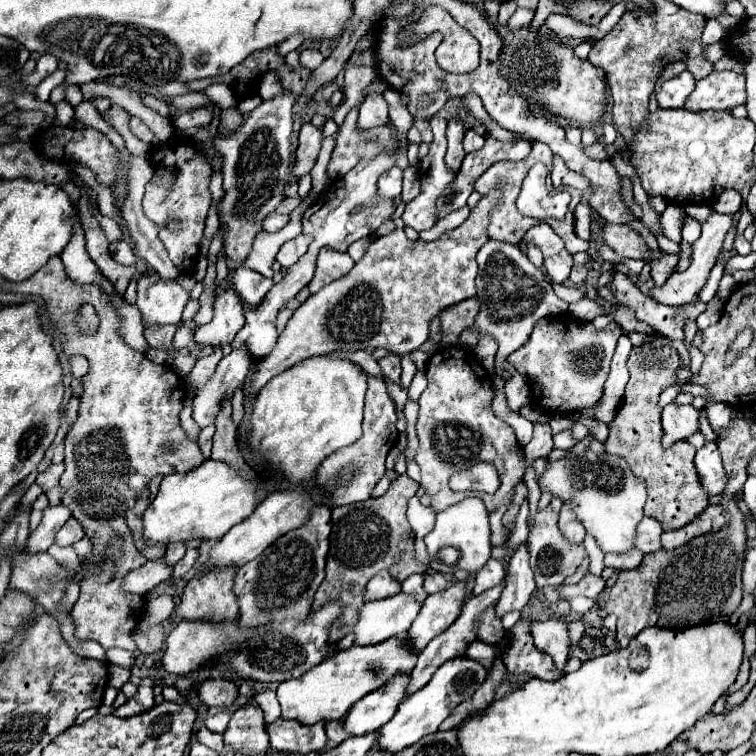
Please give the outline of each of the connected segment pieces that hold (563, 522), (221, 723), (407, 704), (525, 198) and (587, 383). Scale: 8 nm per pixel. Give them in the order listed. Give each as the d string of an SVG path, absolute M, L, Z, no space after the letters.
M563 503L563 507L561 507L559 529L563 531L563 535L565 535L571 543L581 543L583 537L585 537L583 523L577 519L577 515L575 515L575 511L571 509L569 503Z
M217 713L205 719L205 725L213 731L213 733L223 733L227 729L227 721L231 719L229 713Z
M467 657L449 659L435 671L431 681L423 689L415 691L399 705L399 711L395 713L391 723L387 723L387 727L381 727L379 749L399 753L401 747L409 747L411 743L419 741L421 737L435 733L439 729L439 725L453 713L453 709L459 703L473 697L473 693L485 683L485 679L487 679L487 669L479 661L473 661Z
M535 163L523 179L521 193L517 197L517 209L523 215L537 219L563 219L571 201L569 191L555 191L547 183L549 169L543 163Z
M567 313L545 317L535 323L529 341L513 351L507 361L529 381L535 401L547 413L567 415L581 407L591 407L601 399L609 363L621 335L623 329L615 321L597 331L591 323L577 321Z

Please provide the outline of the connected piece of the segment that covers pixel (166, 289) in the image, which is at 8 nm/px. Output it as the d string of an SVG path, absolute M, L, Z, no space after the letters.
M149 275L139 279L137 283L135 305L141 311L145 327L177 325L189 299L189 291L183 289L177 281L163 283L157 277Z

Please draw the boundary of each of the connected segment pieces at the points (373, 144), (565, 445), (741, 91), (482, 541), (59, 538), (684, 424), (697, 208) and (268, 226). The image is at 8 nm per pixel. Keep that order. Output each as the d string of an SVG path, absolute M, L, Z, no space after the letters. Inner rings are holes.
M357 107L347 113L345 123L339 129L337 145L327 165L327 177L331 179L343 177L347 171L351 171L351 167L355 167L355 163L363 155L375 157L379 151L391 147L391 131L387 127L377 127L369 133L359 133L355 131L355 119Z
M564 430L552 437L554 447L561 450L568 450L572 448L574 440L572 438L571 430Z
M713 71L707 79L697 81L693 93L685 101L687 111L733 109L745 105L745 75L733 71Z
M467 497L467 499L459 501L457 505L451 505L447 511L437 513L437 523L435 523L433 531L425 535L425 545L427 545L431 569L437 571L437 573L445 573L445 575L453 575L455 569L463 569L469 575L475 575L487 563L487 559L491 557L489 535L491 535L489 515L487 515L483 501L477 499L477 497ZM447 547L453 547L459 553L459 559L453 565L447 565L441 557L443 549L447 549Z
M71 517L71 519L57 531L57 535L55 535L55 543L61 545L61 547L67 547L67 545L73 545L75 541L83 539L83 535L85 535L83 527L79 527L77 519Z
M669 403L663 409L663 417L661 417L661 421L663 421L663 439L661 439L663 449L669 449L673 443L697 433L699 431L697 415L699 415L699 411L693 405Z
M689 204L684 205L684 209L687 215L695 218L700 223L705 222L705 220L712 214L713 209L707 205L695 205Z
M273 213L263 221L263 229L269 231L269 233L275 233L275 231L283 229L287 223L289 223L289 215L275 215Z

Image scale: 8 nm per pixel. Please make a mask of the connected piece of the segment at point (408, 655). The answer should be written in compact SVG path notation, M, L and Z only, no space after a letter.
M389 639L373 647L353 645L351 649L337 651L327 657L319 667L311 667L307 675L299 679L289 679L277 687L277 699L281 703L283 719L297 719L303 725L313 725L317 721L335 721L347 715L351 705L359 701L369 691L381 687L395 671L411 671L415 667L417 653L403 647L403 639Z

